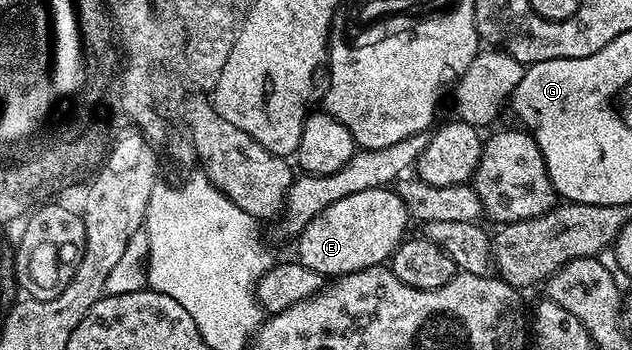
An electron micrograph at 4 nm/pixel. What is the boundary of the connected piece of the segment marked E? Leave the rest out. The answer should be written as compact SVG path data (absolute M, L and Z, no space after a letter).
M394 188L357 191L325 207L297 235L299 264L317 271L324 279L344 277L365 267L390 262L395 248L408 236L409 210Z

